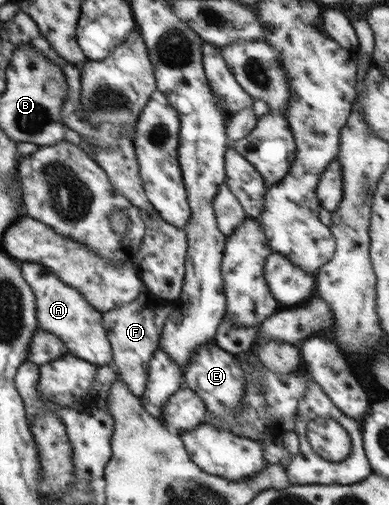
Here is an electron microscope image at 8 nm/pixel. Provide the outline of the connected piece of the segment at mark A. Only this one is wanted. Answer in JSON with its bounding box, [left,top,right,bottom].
[22,261,114,365]

